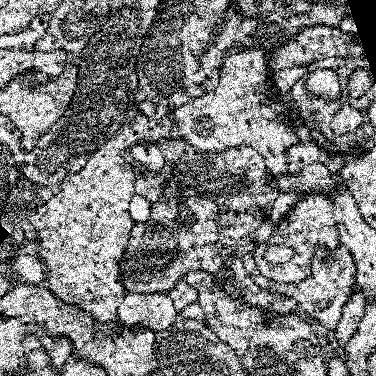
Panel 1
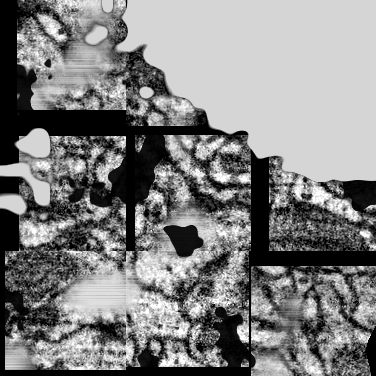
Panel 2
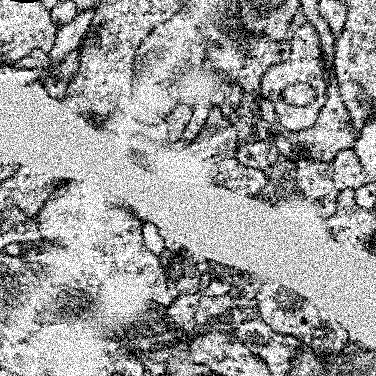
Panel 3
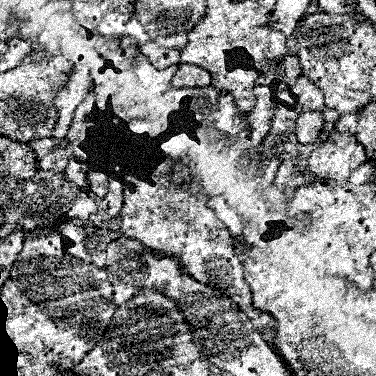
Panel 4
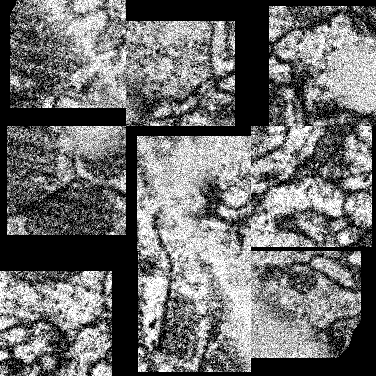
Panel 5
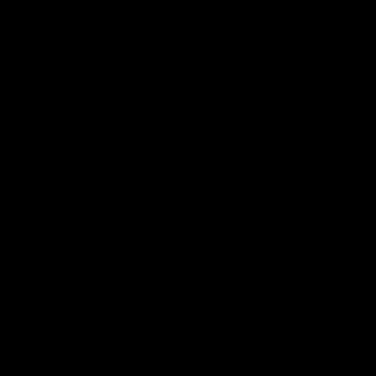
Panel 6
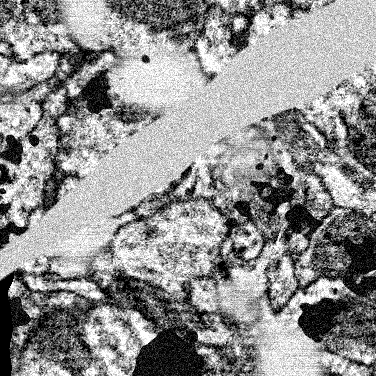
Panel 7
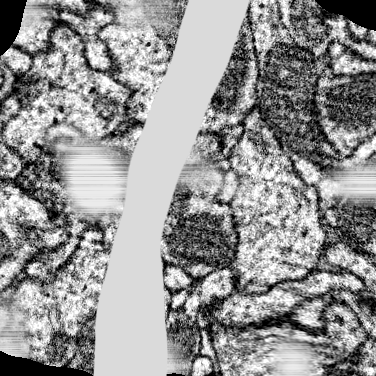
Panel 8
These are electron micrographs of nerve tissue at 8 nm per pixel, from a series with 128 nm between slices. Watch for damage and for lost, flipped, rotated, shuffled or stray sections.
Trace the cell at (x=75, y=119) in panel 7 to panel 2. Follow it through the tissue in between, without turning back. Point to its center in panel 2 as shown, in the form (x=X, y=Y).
(x=232, y=166)

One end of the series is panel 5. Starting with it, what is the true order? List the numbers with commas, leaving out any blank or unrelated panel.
5, 4, 8, 1, 3, 2, 7

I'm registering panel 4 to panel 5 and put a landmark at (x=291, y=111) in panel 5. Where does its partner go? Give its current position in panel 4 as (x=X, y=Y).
(x=231, y=104)

